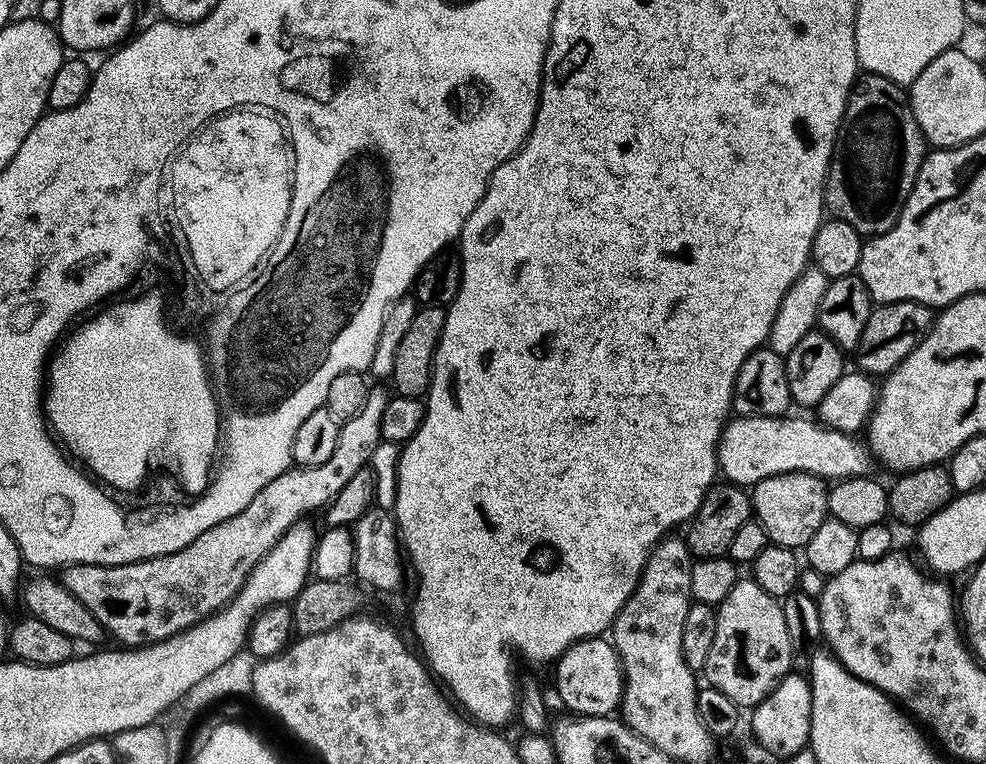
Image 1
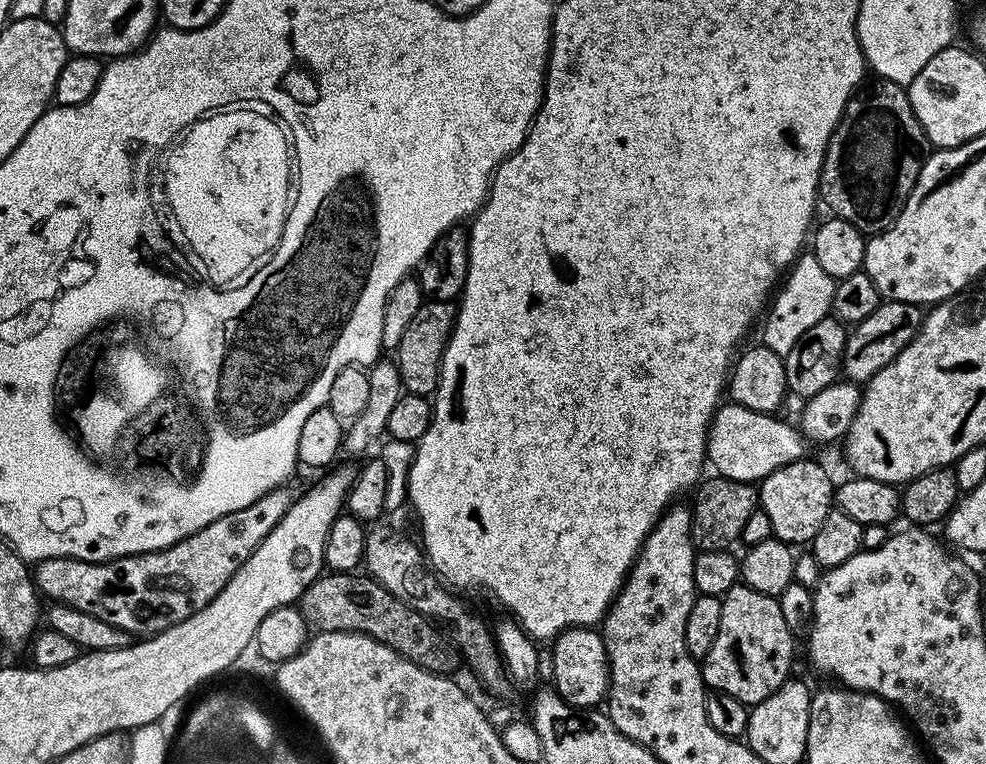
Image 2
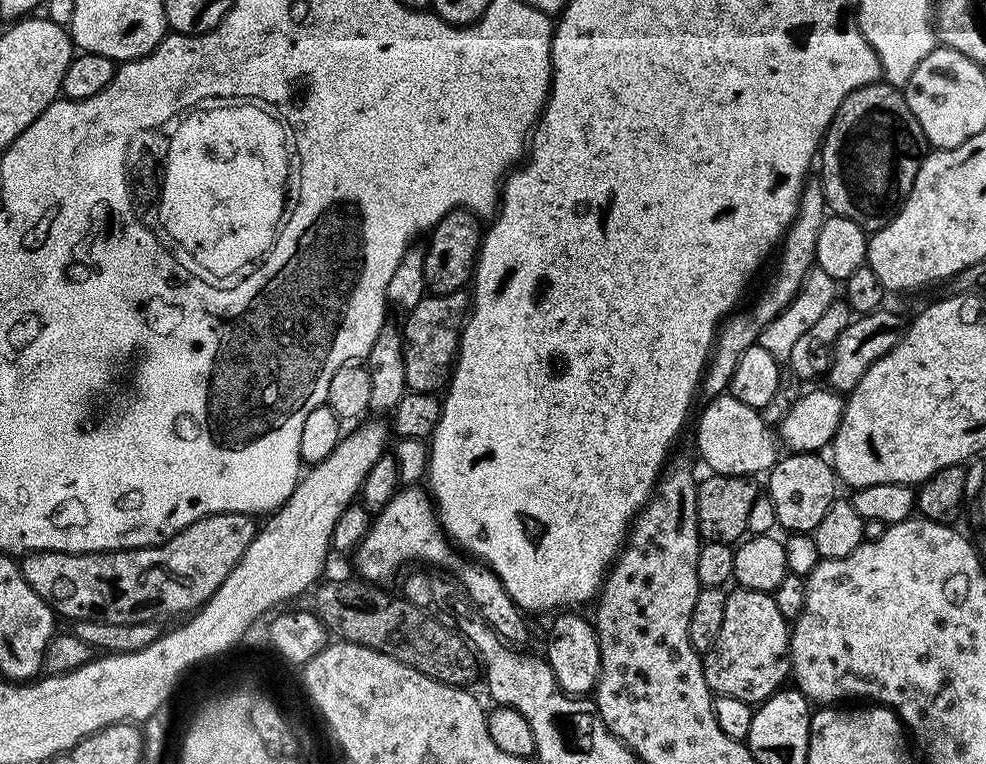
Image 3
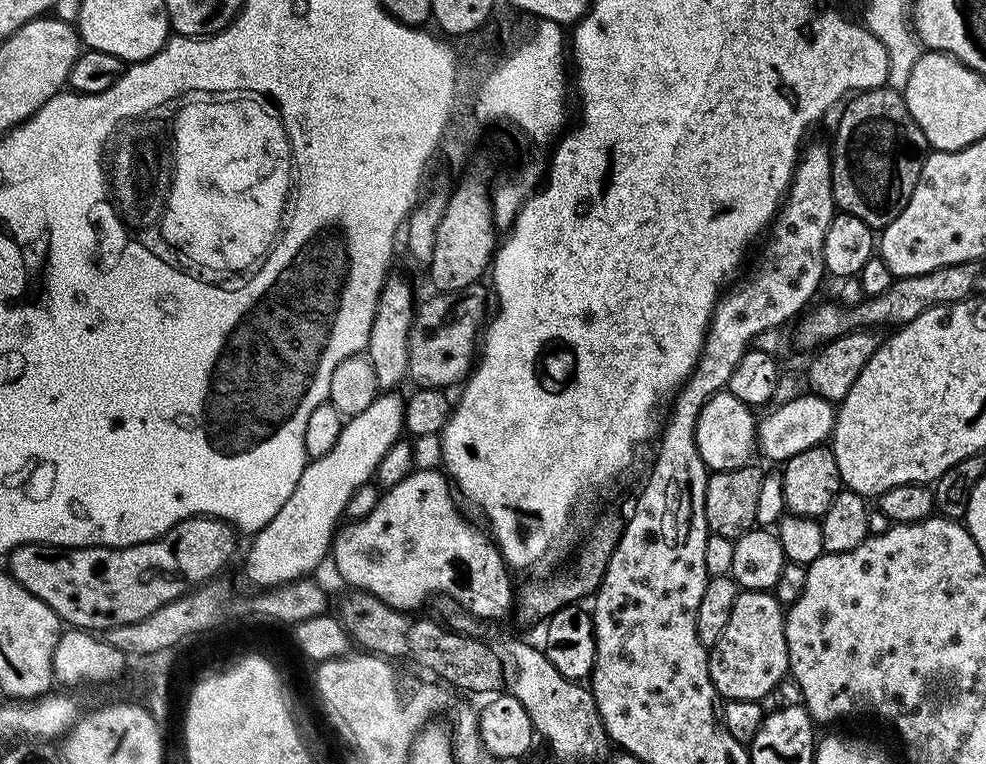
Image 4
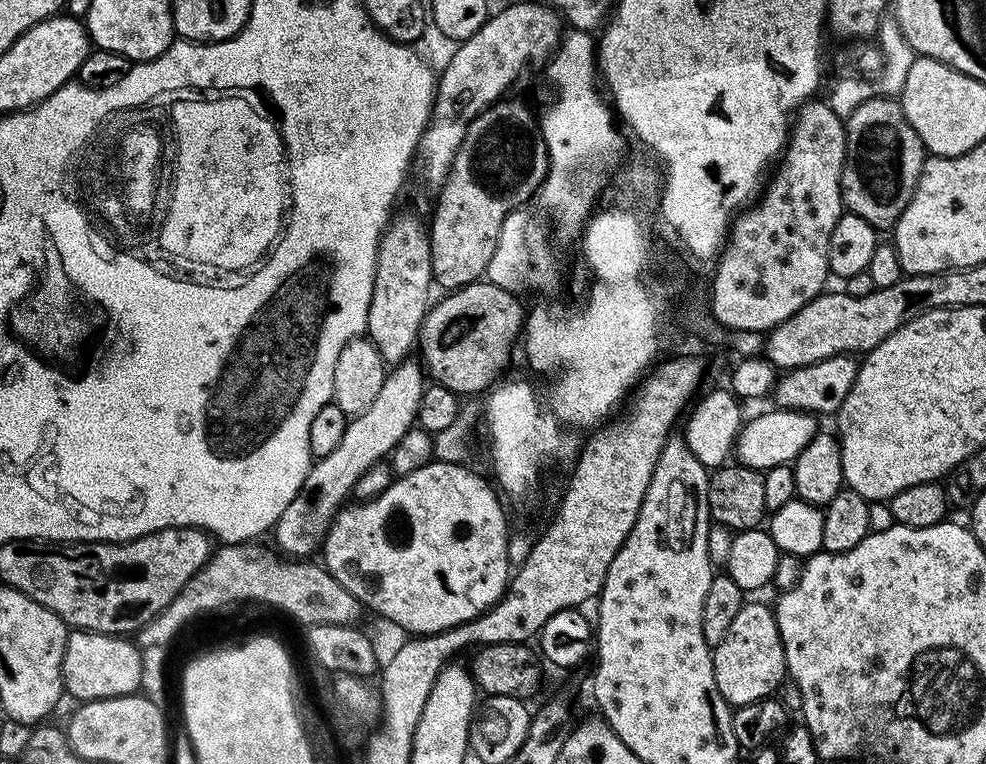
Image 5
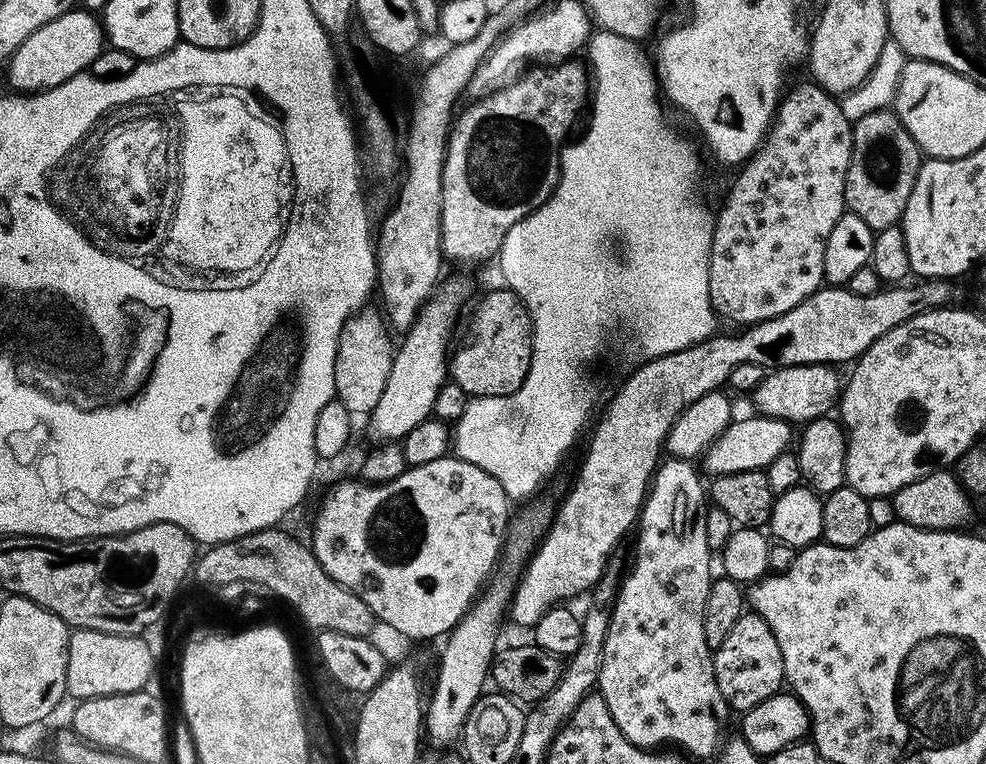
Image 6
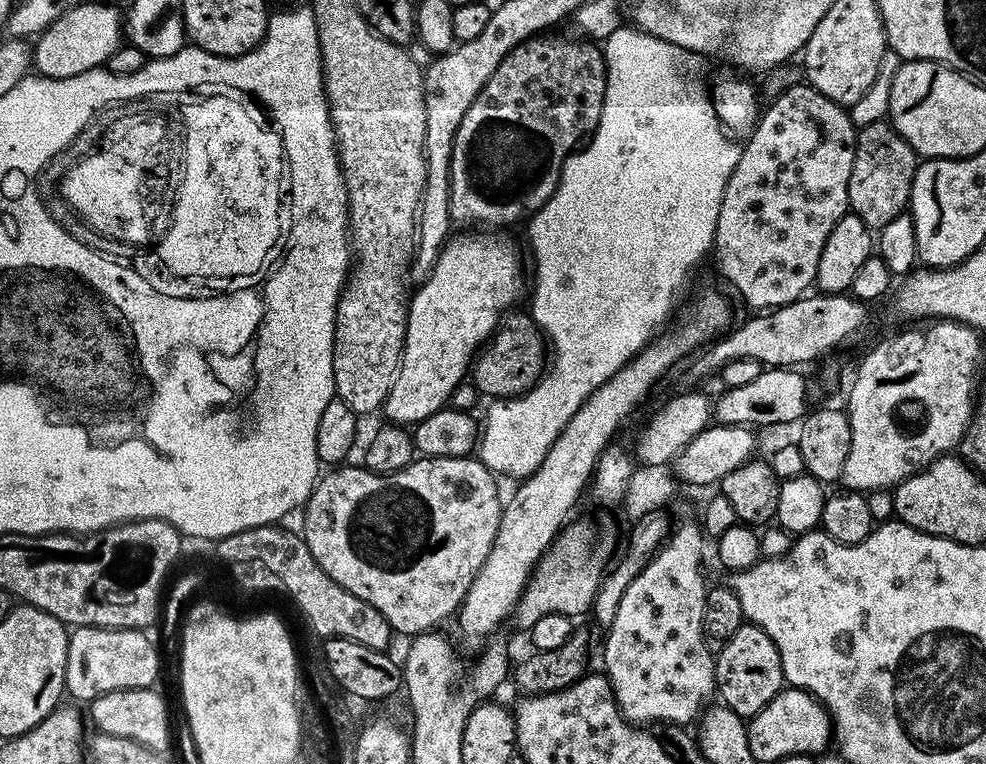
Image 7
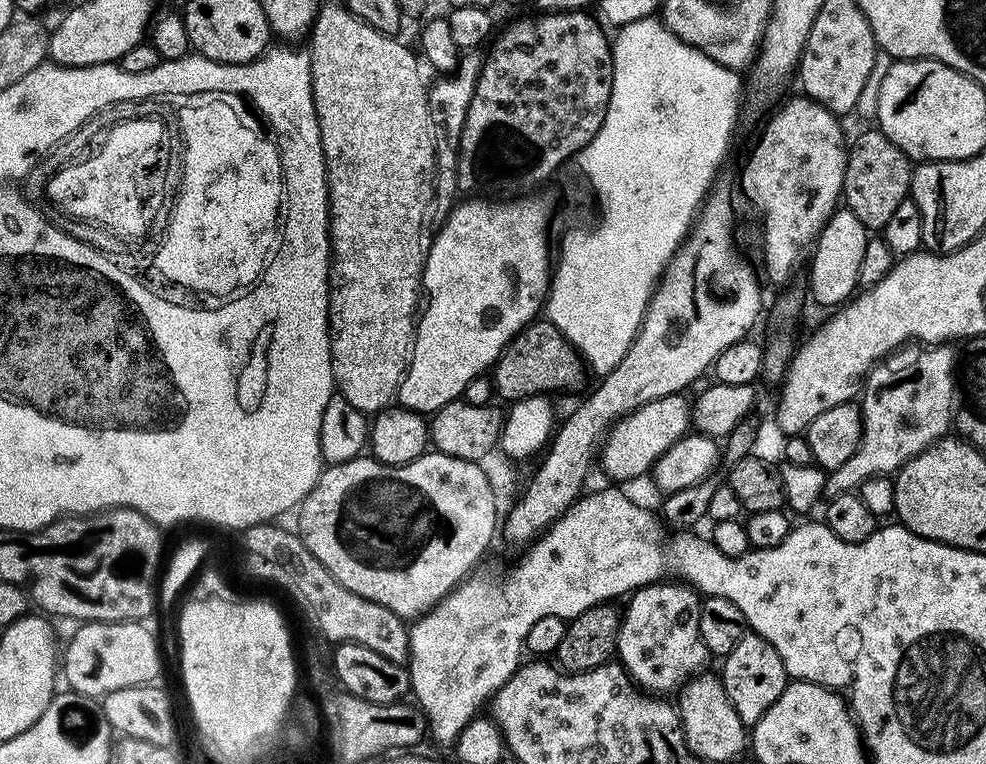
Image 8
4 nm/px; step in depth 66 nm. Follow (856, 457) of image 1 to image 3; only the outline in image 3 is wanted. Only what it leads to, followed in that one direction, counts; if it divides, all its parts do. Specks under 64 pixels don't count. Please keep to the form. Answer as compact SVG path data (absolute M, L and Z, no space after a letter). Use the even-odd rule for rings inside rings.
M731 394L716 396L703 406L704 413L696 424L696 448L708 463L707 471L717 476L751 477L752 472L767 473L778 459L778 440L760 417L763 415Z

